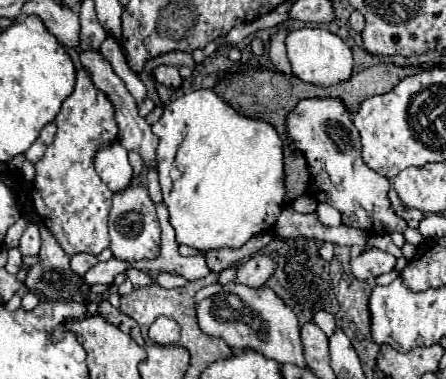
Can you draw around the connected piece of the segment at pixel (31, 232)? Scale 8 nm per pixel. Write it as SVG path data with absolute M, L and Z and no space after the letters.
M29 224L21 236L21 242L19 242L19 250L21 254L29 254L29 256L35 256L39 254L39 246L41 246L41 240L39 240L39 228L35 224Z

